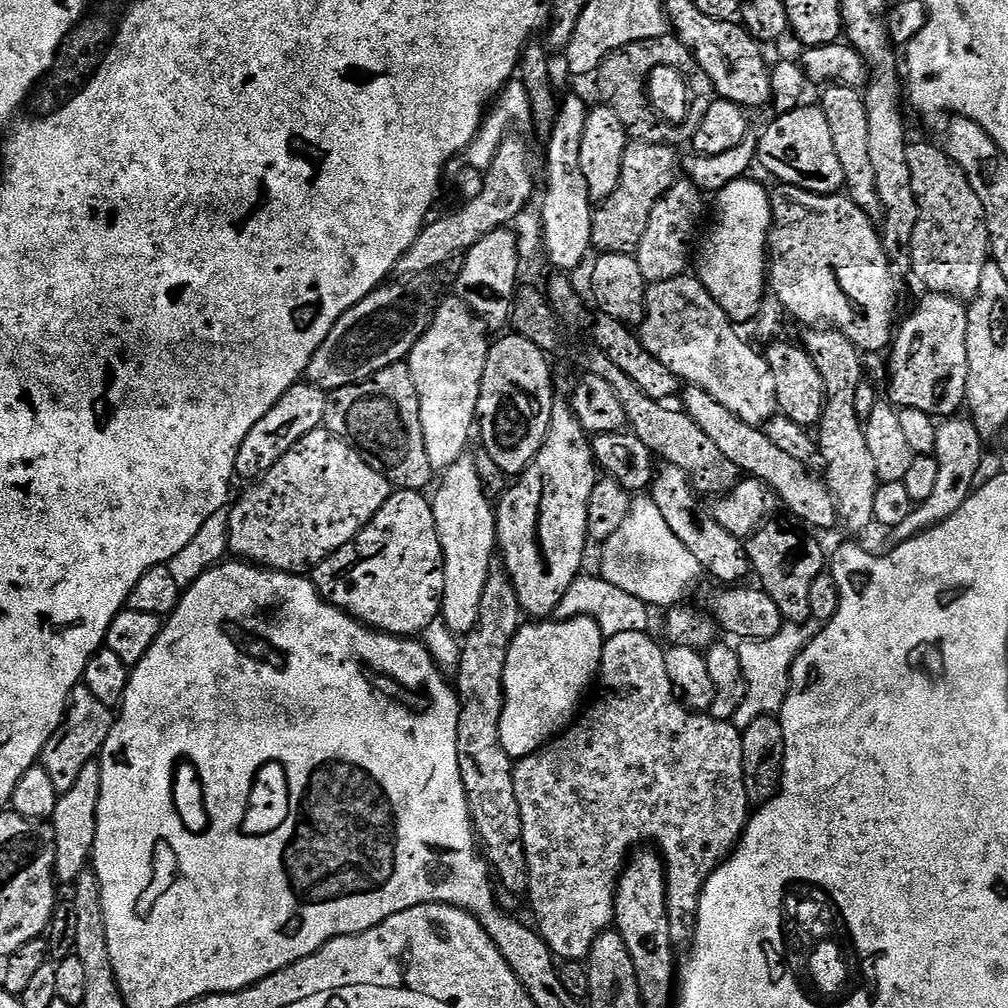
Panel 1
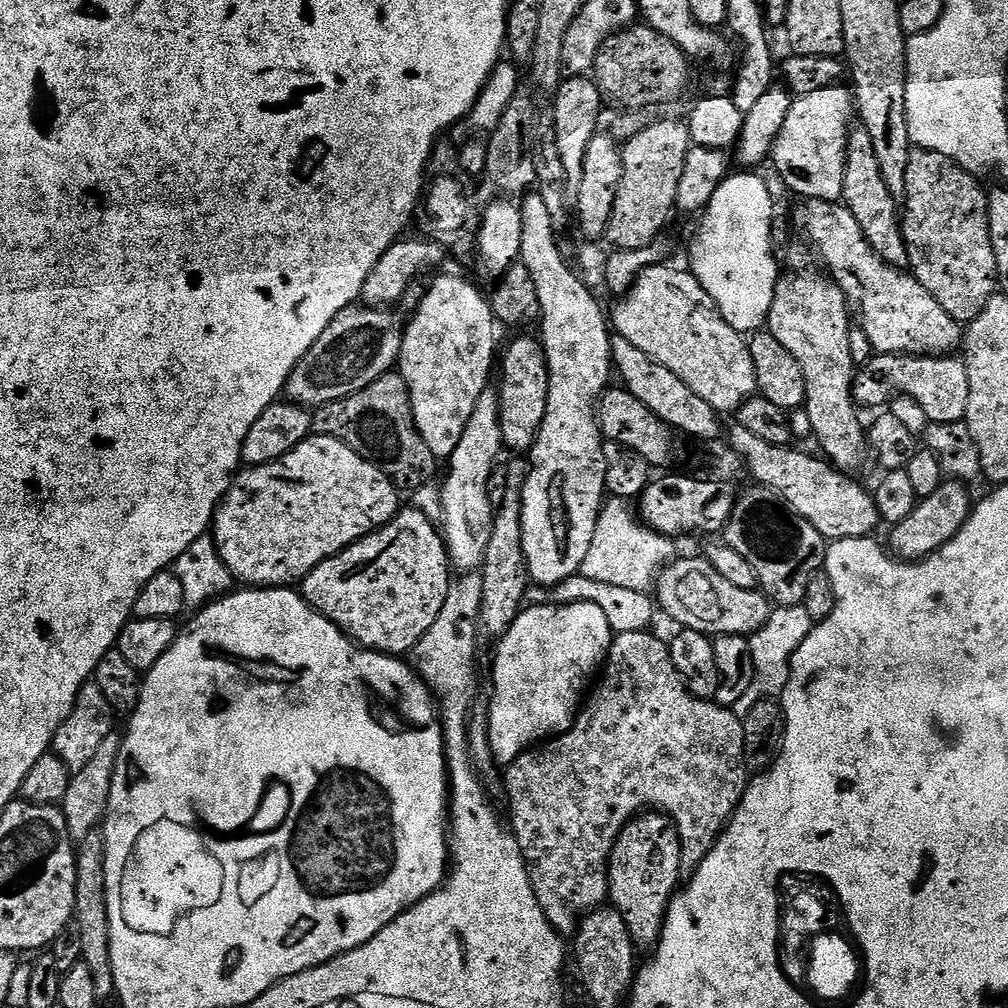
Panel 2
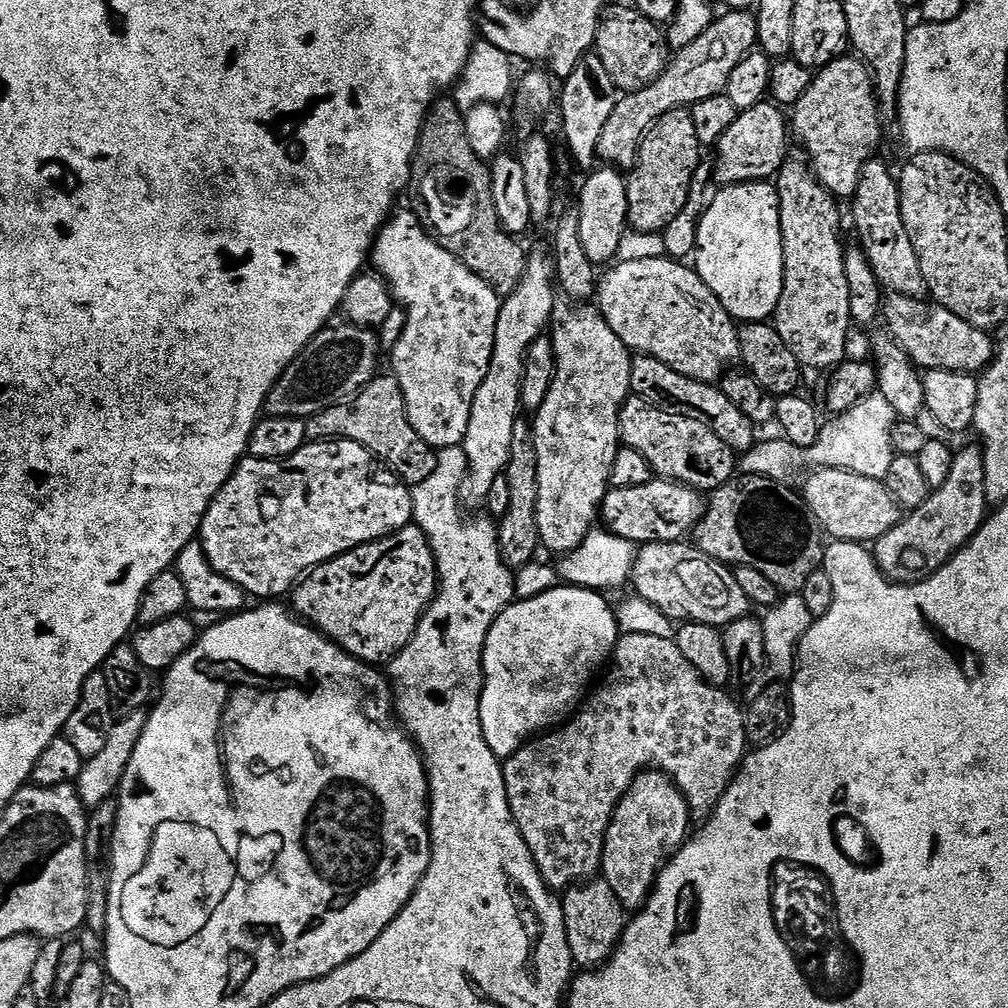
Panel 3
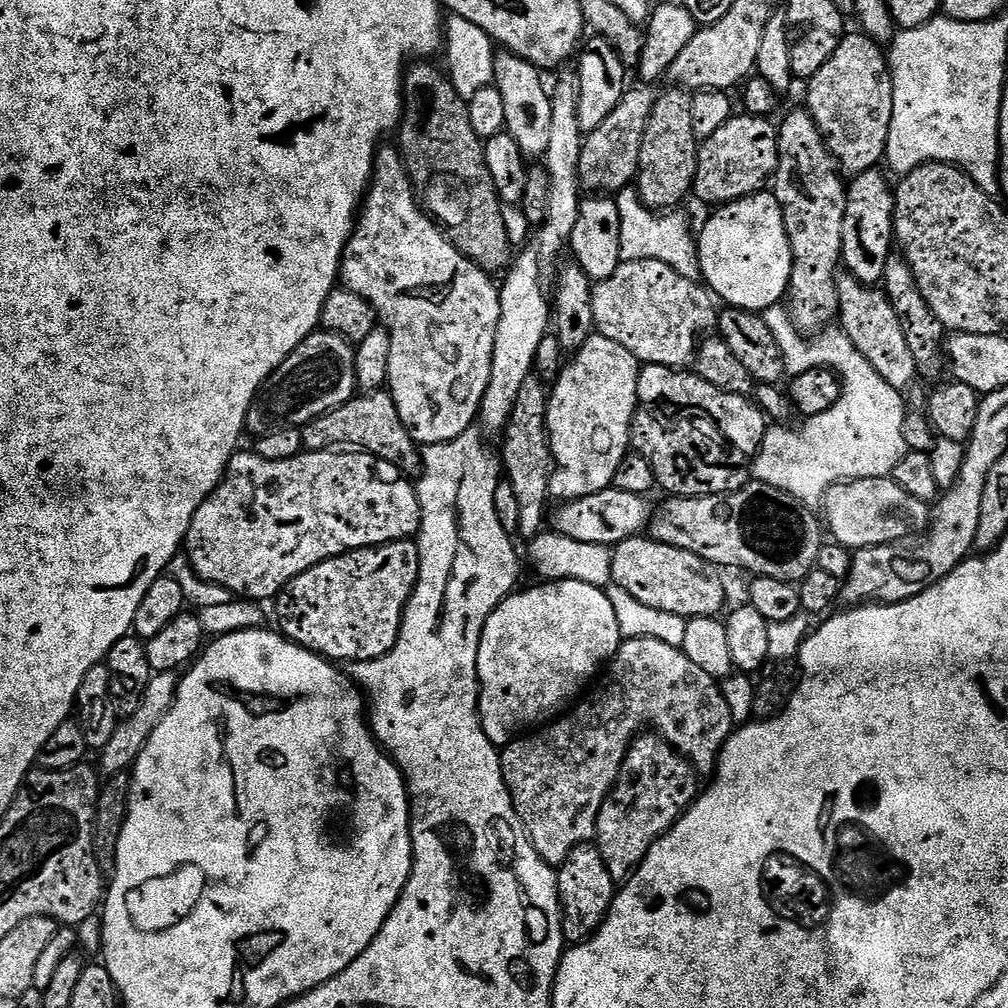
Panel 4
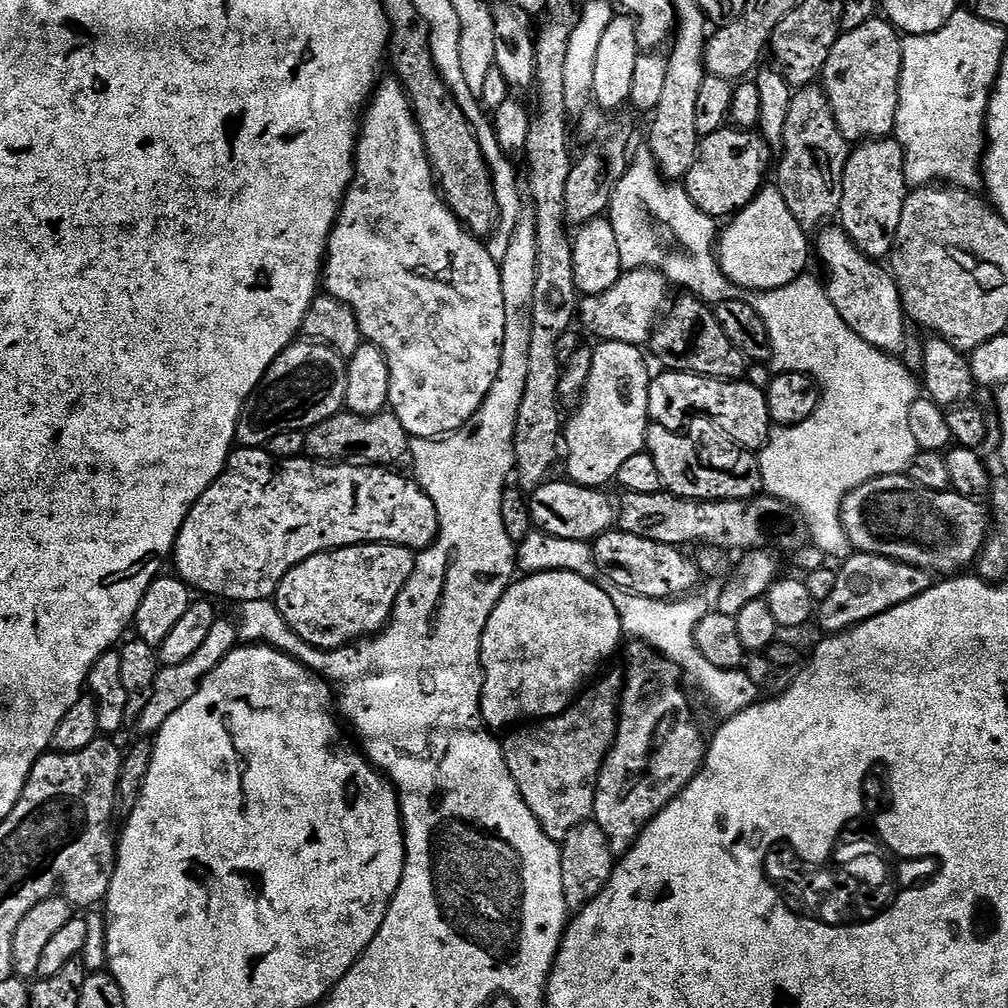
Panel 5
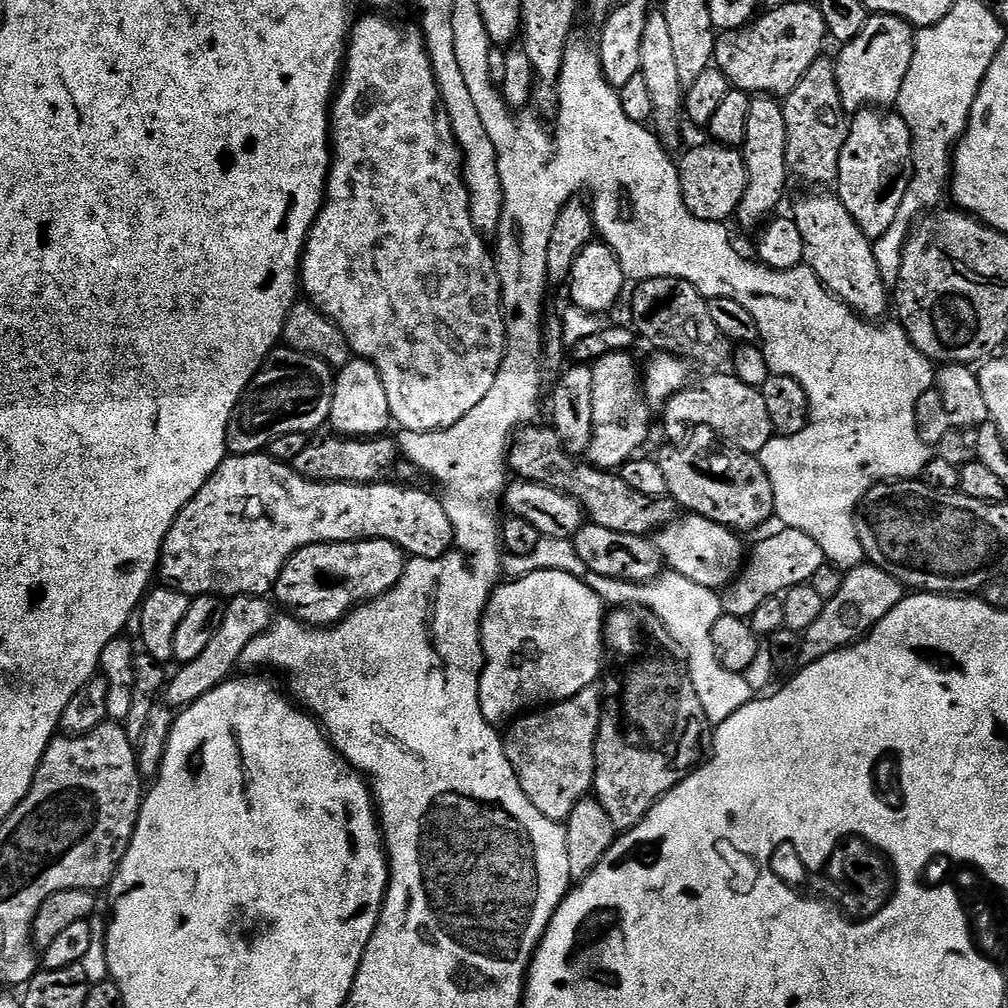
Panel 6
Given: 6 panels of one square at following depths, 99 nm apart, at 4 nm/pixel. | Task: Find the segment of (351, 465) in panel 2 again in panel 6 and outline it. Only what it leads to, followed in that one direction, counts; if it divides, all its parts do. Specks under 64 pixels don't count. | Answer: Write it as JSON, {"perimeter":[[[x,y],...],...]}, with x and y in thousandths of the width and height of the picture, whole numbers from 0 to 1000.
{"perimeter":[[[265,450],[252,452],[225,451],[222,457],[212,466],[212,470],[192,490],[192,494],[177,510],[177,514],[169,522],[169,526],[163,535],[163,541],[159,547],[159,559],[157,561],[157,575],[162,582],[172,583],[188,593],[205,591],[217,588],[219,592],[229,593],[232,591],[261,591],[265,592],[274,582],[274,575],[280,569],[284,558],[296,546],[300,546],[309,540],[334,540],[335,538],[347,538],[348,536],[386,536],[400,544],[406,553],[419,556],[434,556],[436,552],[441,552],[452,538],[450,522],[446,518],[446,510],[442,510],[439,495],[436,491],[428,492],[413,482],[402,482],[397,478],[378,478],[376,480],[313,480],[311,476],[300,474],[290,465],[289,460],[282,460]]]}

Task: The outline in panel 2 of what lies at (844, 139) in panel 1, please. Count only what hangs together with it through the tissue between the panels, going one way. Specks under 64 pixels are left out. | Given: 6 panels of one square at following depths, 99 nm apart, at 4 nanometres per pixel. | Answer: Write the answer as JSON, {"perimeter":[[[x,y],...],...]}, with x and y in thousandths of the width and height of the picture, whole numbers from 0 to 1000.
{"perimeter":[[[856,125],[846,126],[841,132],[839,177],[835,200],[843,208],[843,212],[851,216],[851,224],[855,224],[855,232],[859,232],[859,240],[863,240],[866,248],[884,266],[900,267],[901,245],[897,235],[895,206],[890,194],[883,192],[883,185],[879,185],[879,177],[875,175],[875,168],[871,165],[871,153],[867,150],[867,140]]]}

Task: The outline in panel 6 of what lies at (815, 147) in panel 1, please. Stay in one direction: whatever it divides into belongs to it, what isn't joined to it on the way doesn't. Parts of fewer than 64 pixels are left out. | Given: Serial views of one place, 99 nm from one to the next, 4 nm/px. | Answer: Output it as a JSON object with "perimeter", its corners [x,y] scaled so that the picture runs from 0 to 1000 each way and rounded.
{"perimeter":[[[862,15],[855,34],[851,34],[849,40],[844,40],[842,44],[836,45],[832,49],[833,57],[828,57],[827,60],[837,110],[848,113],[857,108],[868,108],[870,105],[875,105],[871,103],[888,104],[893,97],[895,81],[899,81],[899,69],[903,69],[903,62],[907,58],[908,49],[909,32],[899,19],[893,16]]]}

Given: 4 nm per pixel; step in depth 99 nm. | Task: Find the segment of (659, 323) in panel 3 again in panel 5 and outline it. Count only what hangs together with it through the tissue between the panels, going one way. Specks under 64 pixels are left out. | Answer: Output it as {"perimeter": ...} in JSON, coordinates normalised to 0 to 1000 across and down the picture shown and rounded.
{"perimeter":[[[634,266],[629,270],[620,269],[597,292],[579,294],[573,302],[573,317],[592,338],[621,339],[639,343],[646,338],[653,325],[653,318],[664,301],[665,283],[656,270],[648,266]]]}

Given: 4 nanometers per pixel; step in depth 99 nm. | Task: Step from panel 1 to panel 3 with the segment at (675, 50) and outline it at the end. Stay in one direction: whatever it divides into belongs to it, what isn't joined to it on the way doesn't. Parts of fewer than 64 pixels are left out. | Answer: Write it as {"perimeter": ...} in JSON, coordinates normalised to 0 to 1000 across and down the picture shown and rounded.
{"perimeter":[[[607,3],[600,7],[595,17],[589,54],[597,58],[597,65],[601,65],[605,77],[609,77],[609,85],[616,92],[632,91],[645,85],[645,81],[659,72],[665,59],[661,32],[656,25],[638,16],[630,6],[622,8],[619,4]]]}

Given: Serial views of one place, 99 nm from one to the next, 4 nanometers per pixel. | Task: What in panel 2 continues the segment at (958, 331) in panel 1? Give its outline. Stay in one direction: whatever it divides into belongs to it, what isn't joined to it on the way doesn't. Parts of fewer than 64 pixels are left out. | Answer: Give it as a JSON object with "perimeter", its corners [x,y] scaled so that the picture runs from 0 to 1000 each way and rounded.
{"perimeter":[[[866,352],[865,356],[850,364],[845,374],[845,395],[854,406],[873,405],[889,396],[891,393],[901,393],[919,407],[919,415],[927,420],[950,420],[956,417],[958,407],[962,403],[962,371],[958,367],[955,356],[947,352],[938,353],[887,353]]]}

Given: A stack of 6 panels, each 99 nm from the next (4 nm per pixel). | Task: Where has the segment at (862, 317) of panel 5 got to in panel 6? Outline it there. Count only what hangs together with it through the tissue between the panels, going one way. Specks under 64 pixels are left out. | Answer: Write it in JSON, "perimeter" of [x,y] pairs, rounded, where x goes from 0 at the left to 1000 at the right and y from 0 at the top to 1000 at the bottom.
{"perimeter":[[[824,192],[824,194],[798,194],[790,202],[790,211],[788,211],[788,217],[792,224],[792,228],[796,232],[796,240],[798,241],[798,258],[800,259],[801,265],[808,268],[808,272],[813,276],[815,281],[820,284],[822,290],[825,293],[830,294],[836,302],[840,302],[845,309],[852,312],[852,313],[857,314],[859,317],[866,319],[872,318],[874,315],[872,313],[877,313],[880,310],[883,310],[883,286],[882,283],[878,282],[877,277],[873,274],[873,265],[871,260],[867,256],[867,248],[865,247],[866,239],[861,236],[861,234],[852,226],[847,215],[844,214],[842,208],[839,208],[839,204],[833,199],[833,195],[829,192]]]}

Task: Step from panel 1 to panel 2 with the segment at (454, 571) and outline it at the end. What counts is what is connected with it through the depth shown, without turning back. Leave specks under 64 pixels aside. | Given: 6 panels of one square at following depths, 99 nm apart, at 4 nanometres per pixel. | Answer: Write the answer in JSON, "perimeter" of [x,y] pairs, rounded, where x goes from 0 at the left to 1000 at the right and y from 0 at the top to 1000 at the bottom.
{"perimeter":[[[484,384],[474,395],[462,427],[458,427],[458,438],[443,457],[444,473],[437,484],[438,531],[444,542],[444,555],[451,566],[464,569],[480,559],[482,542],[488,529],[490,505],[484,493],[484,479],[488,467],[493,464],[496,448],[501,447],[500,425],[496,422],[496,395],[491,384]]]}

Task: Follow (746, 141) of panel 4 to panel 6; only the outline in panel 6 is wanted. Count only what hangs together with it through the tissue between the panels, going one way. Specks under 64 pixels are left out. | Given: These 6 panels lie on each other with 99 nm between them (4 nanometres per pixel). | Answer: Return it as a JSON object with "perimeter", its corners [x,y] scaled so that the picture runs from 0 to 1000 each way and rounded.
{"perimeter":[[[709,141],[701,142],[694,143],[691,147],[685,148],[679,156],[674,156],[677,196],[688,216],[716,222],[729,215],[736,200],[736,192],[740,192],[742,165],[734,147],[721,147],[719,143]]]}

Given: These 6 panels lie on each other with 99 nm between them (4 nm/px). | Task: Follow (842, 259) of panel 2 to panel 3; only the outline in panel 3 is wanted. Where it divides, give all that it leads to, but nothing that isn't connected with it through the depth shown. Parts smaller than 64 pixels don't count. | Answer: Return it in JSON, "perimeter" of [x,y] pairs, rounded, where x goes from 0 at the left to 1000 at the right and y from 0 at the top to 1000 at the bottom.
{"perimeter":[[[882,293],[876,299],[875,317],[881,320],[880,332],[914,367],[971,371],[984,360],[988,351],[988,341],[977,326],[962,323],[962,319],[950,315],[950,312],[942,312],[942,308],[917,298]]]}

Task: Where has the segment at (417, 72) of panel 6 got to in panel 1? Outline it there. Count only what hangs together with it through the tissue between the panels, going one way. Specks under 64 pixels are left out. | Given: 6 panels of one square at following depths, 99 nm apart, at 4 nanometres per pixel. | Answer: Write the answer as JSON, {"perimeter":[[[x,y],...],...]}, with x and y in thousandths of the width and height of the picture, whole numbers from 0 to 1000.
{"perimeter":[[[440,296],[433,307],[429,322],[419,331],[403,358],[415,387],[419,435],[430,466],[450,462],[450,458],[465,447],[464,436],[470,433],[474,391],[478,387],[478,371],[486,344],[486,337],[480,332],[476,318],[457,298]]]}

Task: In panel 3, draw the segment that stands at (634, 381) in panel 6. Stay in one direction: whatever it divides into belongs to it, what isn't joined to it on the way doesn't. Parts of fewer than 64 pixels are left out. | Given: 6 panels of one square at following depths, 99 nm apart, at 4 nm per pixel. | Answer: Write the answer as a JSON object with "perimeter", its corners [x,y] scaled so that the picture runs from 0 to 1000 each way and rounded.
{"perimeter":[[[560,296],[553,297],[548,308],[546,332],[550,343],[552,370],[550,371],[550,379],[546,383],[546,391],[542,391],[542,399],[538,399],[538,403],[531,409],[530,416],[527,418],[528,438],[530,438],[530,446],[534,450],[534,506],[532,513],[534,514],[534,530],[537,541],[541,545],[545,544],[548,548],[554,548],[553,550],[561,550],[569,547],[588,526],[593,516],[595,500],[599,497],[599,492],[606,481],[609,454],[617,443],[615,438],[615,408],[627,389],[628,350],[619,342],[617,335],[613,335],[613,331],[609,331],[609,327],[605,327],[605,323],[601,319],[601,315],[595,311],[594,305],[583,300],[564,300]]]}

